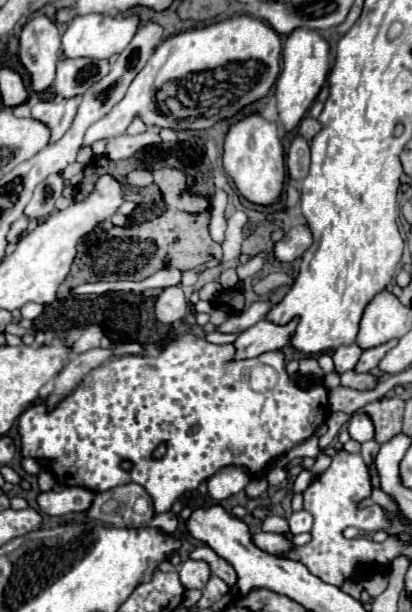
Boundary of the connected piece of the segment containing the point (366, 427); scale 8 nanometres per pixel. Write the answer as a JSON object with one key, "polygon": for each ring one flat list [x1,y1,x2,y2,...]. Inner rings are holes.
{"polygon":[[361,412,361,414,351,416,351,420,349,420,349,434,357,442,367,442,367,440,373,440,375,426,373,426,371,418]]}

